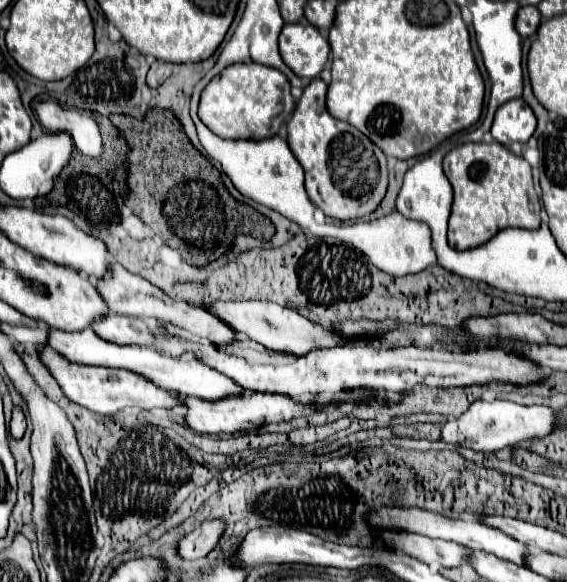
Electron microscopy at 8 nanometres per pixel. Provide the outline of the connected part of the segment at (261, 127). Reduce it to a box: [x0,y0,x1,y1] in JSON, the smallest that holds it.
[199,63,295,139]

